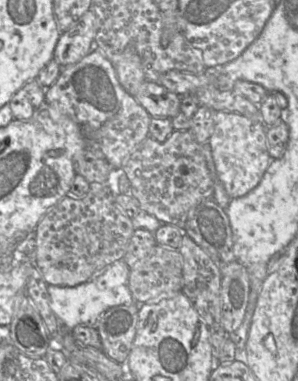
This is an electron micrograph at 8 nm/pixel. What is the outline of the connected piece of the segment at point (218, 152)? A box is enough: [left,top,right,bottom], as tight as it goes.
[209,112,272,199]

